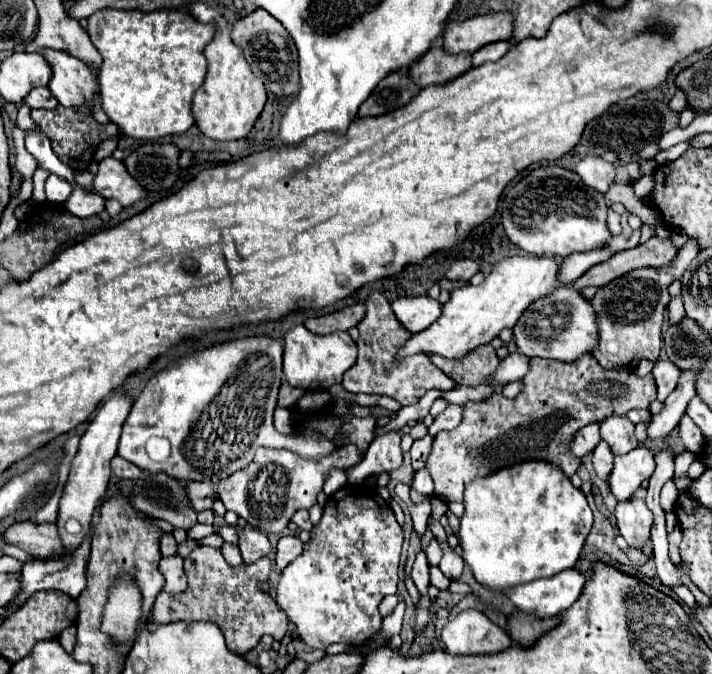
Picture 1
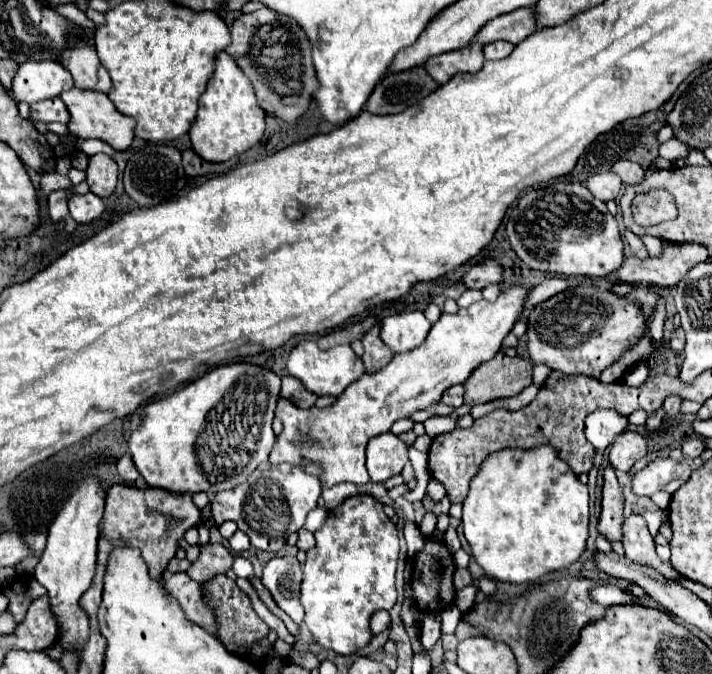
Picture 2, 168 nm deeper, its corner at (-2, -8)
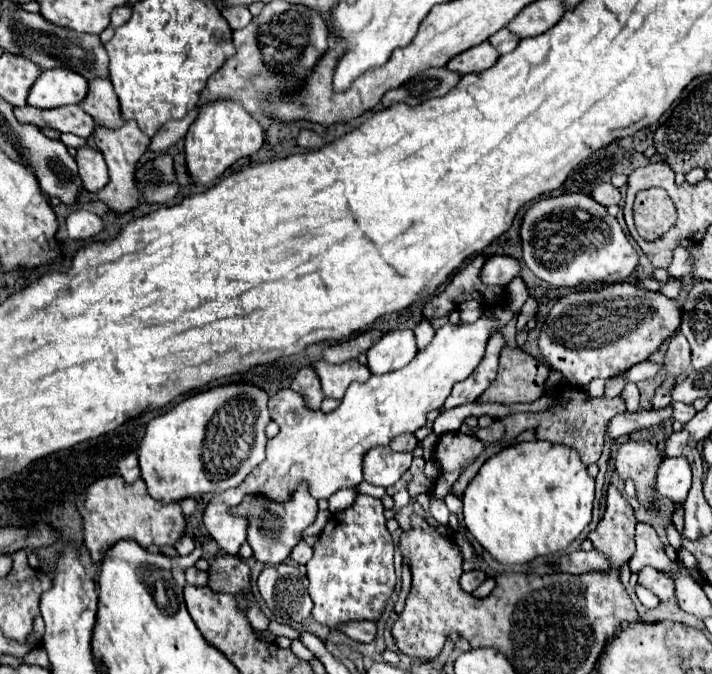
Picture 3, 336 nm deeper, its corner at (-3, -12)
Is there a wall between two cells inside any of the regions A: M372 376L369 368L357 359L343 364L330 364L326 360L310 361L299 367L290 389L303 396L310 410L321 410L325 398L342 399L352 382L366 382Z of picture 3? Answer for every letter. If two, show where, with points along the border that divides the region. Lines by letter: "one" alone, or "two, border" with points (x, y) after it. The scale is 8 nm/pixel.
A: two, border (307, 365), (315, 373), (320, 384), (320, 391), (325, 397)

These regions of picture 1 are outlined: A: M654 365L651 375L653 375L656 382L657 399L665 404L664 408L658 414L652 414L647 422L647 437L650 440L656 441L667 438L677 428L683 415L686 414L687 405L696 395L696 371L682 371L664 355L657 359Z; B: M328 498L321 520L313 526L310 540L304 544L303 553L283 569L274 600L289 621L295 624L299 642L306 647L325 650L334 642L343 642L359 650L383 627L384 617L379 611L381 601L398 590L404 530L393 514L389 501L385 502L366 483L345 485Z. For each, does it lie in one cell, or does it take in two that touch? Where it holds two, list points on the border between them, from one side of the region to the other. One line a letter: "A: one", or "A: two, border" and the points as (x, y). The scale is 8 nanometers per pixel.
A: two, border (681, 370), (674, 390), (664, 401)
B: one

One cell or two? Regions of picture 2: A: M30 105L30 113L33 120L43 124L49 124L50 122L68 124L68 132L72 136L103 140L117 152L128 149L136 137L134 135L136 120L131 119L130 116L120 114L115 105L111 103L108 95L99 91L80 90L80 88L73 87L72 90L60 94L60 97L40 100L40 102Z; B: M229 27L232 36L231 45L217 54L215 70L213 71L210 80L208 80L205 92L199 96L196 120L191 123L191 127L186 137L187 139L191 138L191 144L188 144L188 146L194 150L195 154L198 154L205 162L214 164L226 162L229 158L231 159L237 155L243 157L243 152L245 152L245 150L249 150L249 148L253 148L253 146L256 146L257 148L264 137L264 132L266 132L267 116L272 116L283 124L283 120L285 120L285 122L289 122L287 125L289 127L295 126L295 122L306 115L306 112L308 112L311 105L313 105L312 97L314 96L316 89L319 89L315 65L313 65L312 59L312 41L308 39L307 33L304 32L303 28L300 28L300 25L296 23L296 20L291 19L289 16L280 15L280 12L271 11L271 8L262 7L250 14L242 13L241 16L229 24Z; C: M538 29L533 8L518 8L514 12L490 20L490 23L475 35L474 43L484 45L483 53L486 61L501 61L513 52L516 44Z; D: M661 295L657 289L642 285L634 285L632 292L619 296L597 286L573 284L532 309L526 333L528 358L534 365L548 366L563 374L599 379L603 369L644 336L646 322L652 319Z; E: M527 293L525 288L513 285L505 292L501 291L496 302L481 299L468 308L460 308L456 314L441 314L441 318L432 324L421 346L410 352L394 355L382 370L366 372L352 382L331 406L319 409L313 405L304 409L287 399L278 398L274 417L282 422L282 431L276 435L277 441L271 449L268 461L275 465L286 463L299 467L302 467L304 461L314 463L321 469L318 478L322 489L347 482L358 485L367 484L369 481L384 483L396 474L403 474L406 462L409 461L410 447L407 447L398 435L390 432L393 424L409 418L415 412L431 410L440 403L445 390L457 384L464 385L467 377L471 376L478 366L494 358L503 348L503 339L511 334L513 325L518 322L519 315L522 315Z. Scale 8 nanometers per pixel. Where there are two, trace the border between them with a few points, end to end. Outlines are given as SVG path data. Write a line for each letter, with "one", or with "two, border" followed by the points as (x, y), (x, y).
A: two, border (60, 96), (69, 114), (68, 123)
B: two, border (224, 51), (228, 53), (250, 81), (256, 97), (256, 103), (267, 115)
C: two, border (483, 44), (497, 39), (505, 39), (514, 45)
D: two, border (625, 297), (634, 299), (639, 304), (640, 312), (645, 322)
E: two, border (389, 432), (386, 431), (375, 435), (366, 444), (365, 467), (370, 480)

